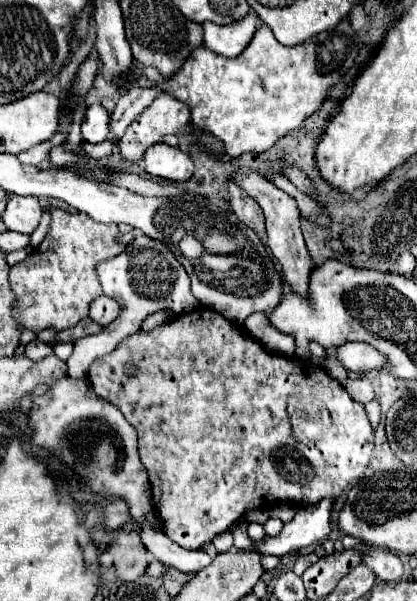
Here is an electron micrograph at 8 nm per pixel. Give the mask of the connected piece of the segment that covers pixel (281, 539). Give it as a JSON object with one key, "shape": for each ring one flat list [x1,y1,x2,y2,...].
{"shape":[[319,500,317,504,309,504,309,508,299,508,295,518,287,522,279,536,267,536,257,552,285,556,289,552,309,548,315,542,325,540,331,534,331,508,335,500]]}

